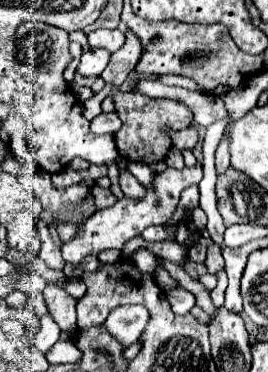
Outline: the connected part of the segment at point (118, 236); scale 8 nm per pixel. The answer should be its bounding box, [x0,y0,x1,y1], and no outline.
[61,163,203,263]

